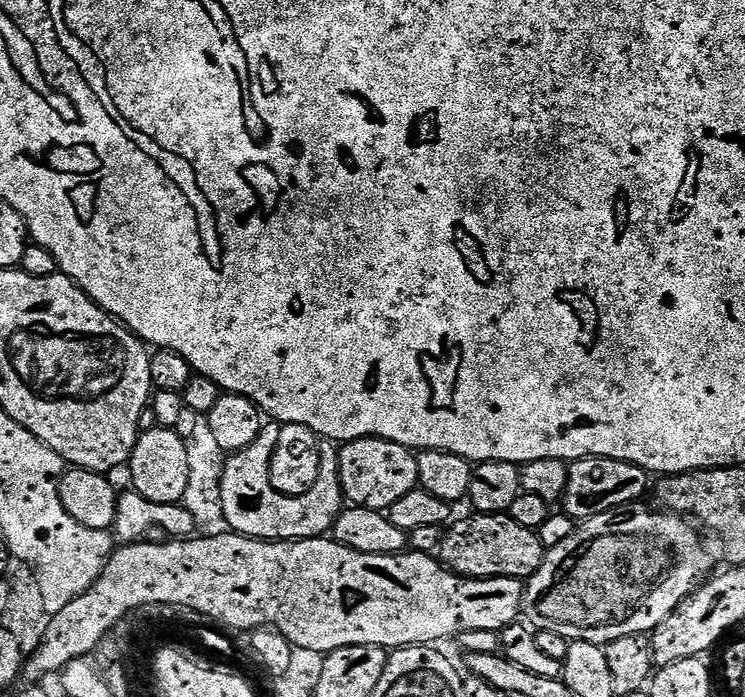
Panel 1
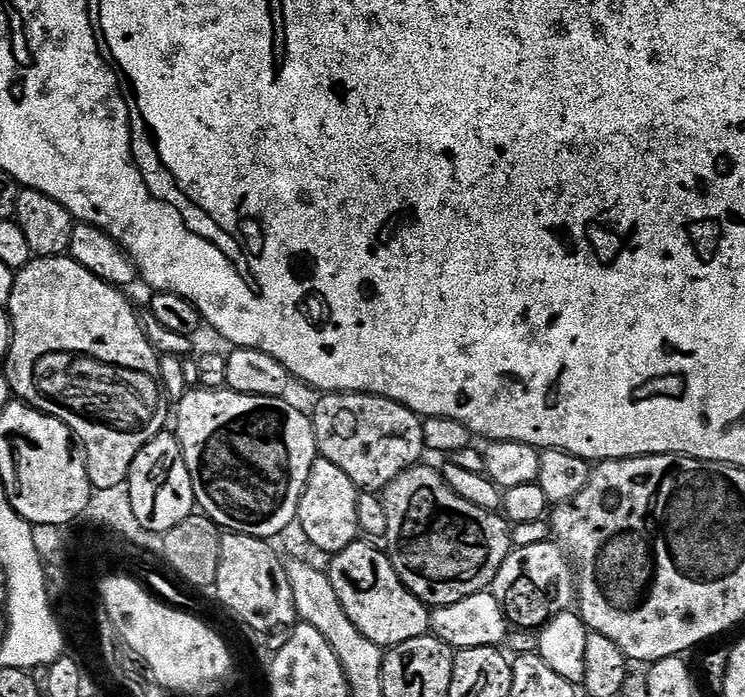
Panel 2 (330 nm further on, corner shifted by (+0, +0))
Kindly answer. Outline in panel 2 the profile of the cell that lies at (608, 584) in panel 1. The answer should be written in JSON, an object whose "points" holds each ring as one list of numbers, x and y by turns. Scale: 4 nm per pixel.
{"points":[[556,542,513,547,506,562,502,562,502,570,498,570,490,591,500,601,508,624,517,629,539,630,559,612,569,611,576,600,574,572,569,557]]}

